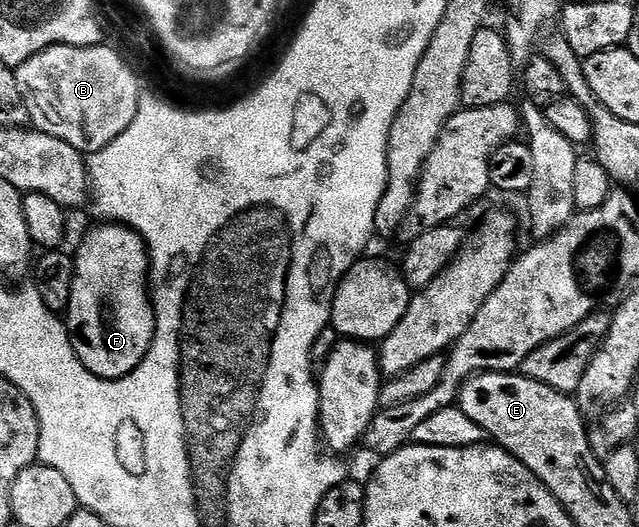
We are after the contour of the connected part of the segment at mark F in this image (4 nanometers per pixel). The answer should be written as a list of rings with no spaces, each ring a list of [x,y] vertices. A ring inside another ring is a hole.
[[[104,221],[99,225],[101,227],[94,228],[74,251],[76,276],[66,312],[66,326],[75,336],[72,348],[90,373],[99,379],[121,379],[142,362],[156,336],[156,308],[150,294],[150,260],[148,247],[137,231],[123,223]]]

